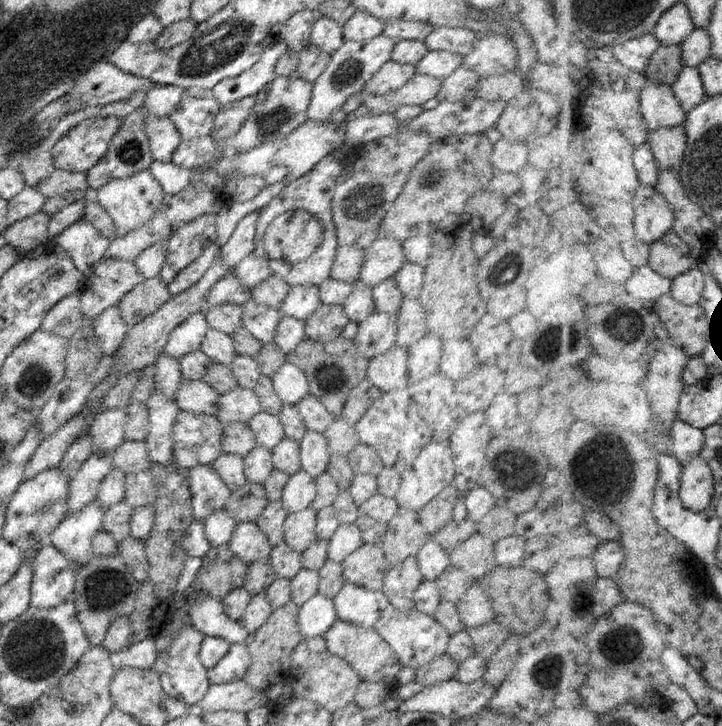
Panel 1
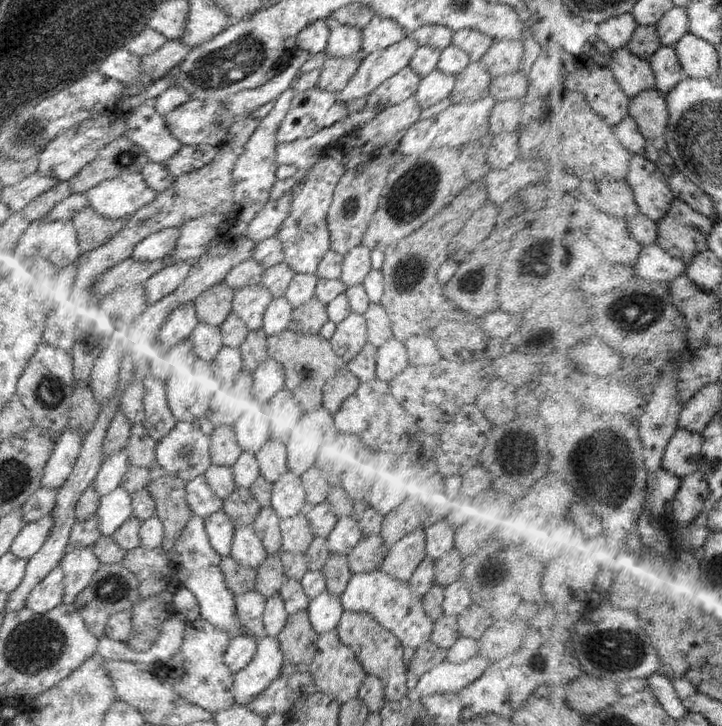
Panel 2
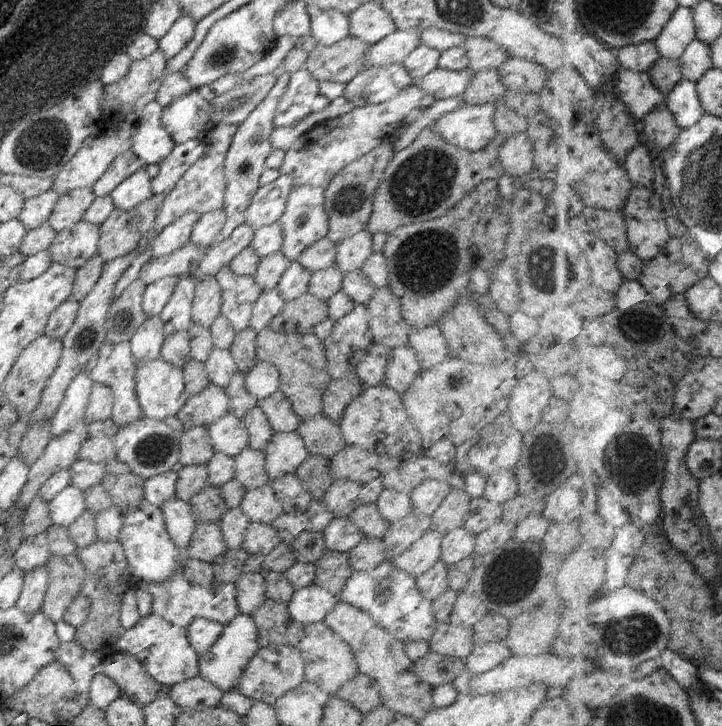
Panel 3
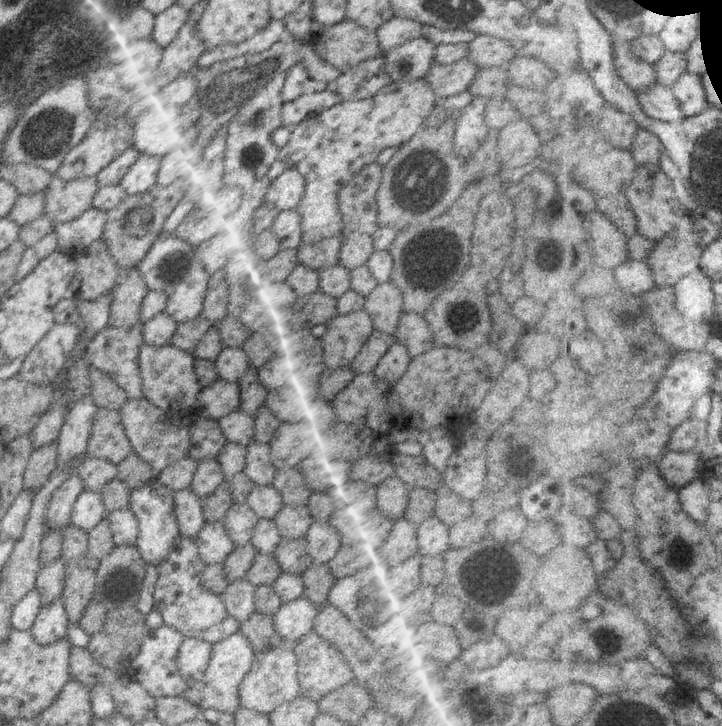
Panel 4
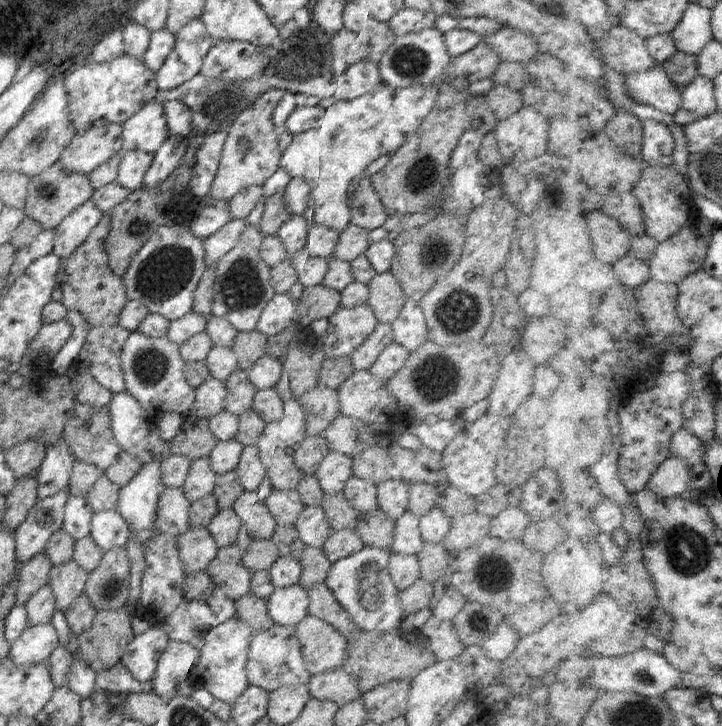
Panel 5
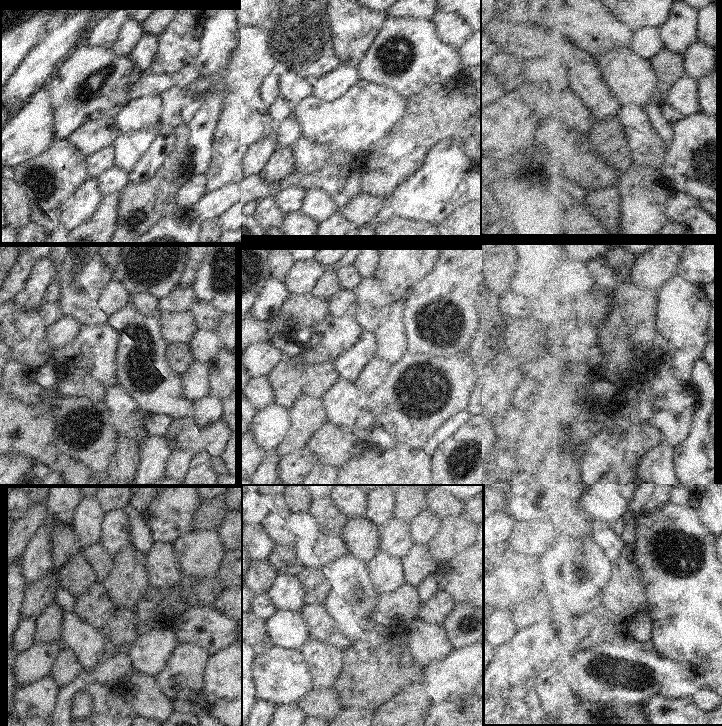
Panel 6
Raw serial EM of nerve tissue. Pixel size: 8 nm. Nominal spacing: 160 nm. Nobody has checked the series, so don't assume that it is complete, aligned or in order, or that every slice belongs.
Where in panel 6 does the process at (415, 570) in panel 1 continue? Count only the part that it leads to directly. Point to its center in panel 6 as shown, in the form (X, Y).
(395, 538)

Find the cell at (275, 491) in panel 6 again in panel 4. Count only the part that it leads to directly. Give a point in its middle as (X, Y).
(295, 492)

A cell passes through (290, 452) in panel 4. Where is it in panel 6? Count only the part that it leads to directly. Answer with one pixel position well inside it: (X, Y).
(271, 425)

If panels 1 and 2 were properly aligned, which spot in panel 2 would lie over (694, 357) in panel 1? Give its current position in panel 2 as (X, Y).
(708, 345)

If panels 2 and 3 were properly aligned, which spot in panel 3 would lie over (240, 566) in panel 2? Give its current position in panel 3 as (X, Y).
(202, 559)

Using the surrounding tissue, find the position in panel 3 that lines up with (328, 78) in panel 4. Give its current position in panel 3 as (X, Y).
(327, 89)

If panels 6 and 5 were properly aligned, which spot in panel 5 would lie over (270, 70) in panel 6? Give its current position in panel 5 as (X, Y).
(276, 95)

